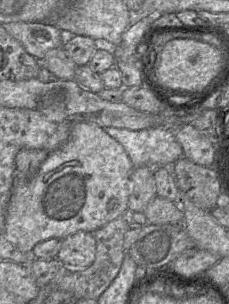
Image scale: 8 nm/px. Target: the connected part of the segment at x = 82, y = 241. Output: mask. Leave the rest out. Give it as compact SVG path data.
M80 230L61 239L56 259L66 269L83 270L92 264L95 253L93 233Z

